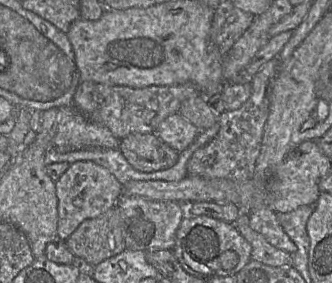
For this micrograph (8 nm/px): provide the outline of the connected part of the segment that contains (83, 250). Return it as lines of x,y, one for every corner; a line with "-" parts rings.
114,207
97,218
83,221
65,243
75,257
84,259
93,267
120,254
126,246
122,235
122,218
119,210

